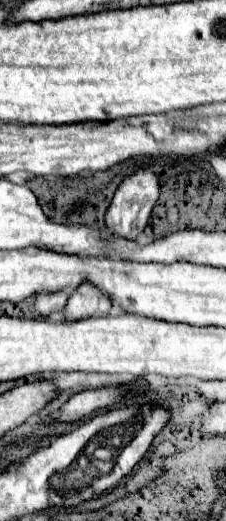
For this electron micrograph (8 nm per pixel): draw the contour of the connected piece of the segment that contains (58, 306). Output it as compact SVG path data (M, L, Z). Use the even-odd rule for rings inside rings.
M62 290L62 292L40 292L36 296L36 312L38 314L52 314L52 312L60 312L66 306L70 292Z

